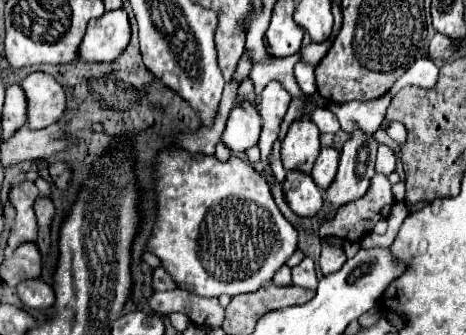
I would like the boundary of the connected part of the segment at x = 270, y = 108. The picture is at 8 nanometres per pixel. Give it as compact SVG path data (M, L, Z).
M270 81L264 87L264 91L260 95L260 103L258 103L260 117L262 117L262 135L258 141L258 147L262 153L262 163L268 161L272 143L278 139L280 123L288 111L288 105L290 105L288 91L278 81Z

